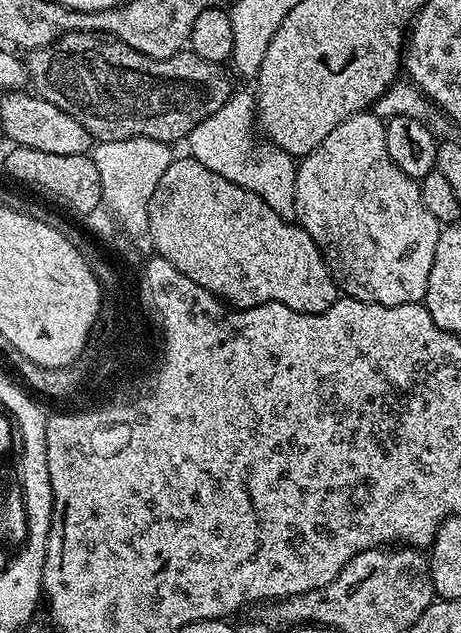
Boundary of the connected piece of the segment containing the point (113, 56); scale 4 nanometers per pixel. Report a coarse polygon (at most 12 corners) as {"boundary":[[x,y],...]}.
{"boundary":[[85,29],[31,50],[36,96],[97,142],[183,142],[223,64]]}

